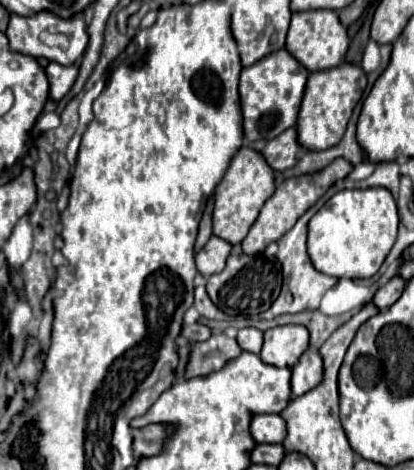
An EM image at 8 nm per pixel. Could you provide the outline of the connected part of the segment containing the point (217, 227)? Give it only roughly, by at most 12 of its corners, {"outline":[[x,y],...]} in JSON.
{"outline":[[242,147],[216,187],[212,233],[242,243],[274,171]]}

